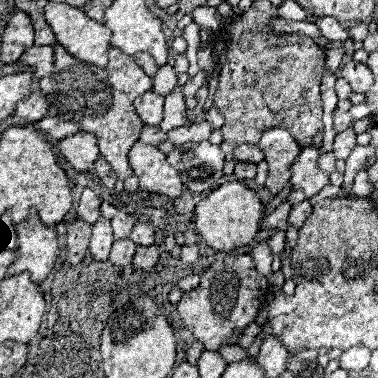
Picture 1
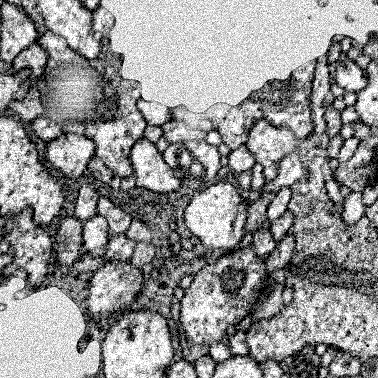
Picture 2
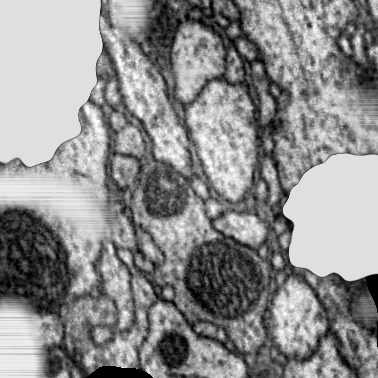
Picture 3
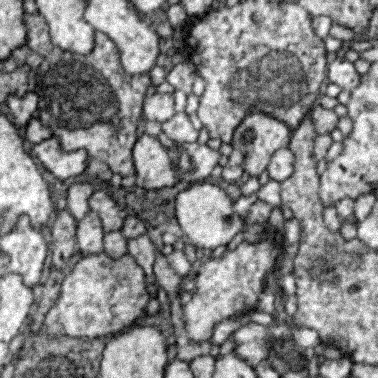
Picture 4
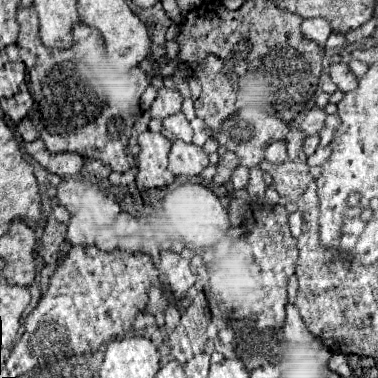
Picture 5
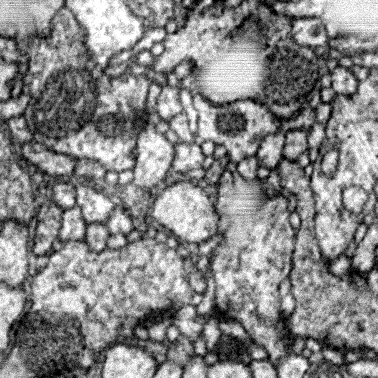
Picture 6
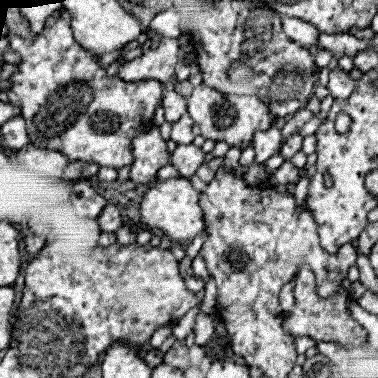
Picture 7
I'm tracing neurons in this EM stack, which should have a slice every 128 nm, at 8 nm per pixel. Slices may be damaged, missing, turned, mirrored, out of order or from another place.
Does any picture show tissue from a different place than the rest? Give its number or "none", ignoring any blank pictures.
3

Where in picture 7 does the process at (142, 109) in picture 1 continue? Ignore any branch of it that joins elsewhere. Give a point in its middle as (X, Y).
(175, 106)

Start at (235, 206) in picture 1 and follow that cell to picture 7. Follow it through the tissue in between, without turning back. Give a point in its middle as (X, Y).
(171, 206)

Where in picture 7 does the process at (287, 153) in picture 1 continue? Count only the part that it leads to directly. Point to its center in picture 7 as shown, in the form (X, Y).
(234, 119)

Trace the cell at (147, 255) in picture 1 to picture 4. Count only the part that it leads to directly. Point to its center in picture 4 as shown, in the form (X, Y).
(144, 251)

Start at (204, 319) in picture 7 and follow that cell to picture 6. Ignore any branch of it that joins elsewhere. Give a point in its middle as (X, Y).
(211, 329)

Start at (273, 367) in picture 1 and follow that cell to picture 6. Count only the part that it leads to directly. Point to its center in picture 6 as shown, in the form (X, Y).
(265, 376)

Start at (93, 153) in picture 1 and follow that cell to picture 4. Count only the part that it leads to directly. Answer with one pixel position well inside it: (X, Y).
(65, 166)

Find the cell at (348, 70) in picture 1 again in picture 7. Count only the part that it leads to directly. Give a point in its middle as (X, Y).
(341, 85)

